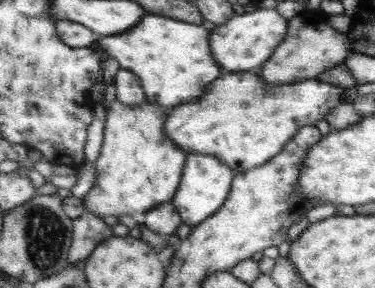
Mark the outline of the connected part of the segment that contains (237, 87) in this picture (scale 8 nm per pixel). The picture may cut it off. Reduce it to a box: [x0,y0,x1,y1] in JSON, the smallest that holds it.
[165,69,345,173]

